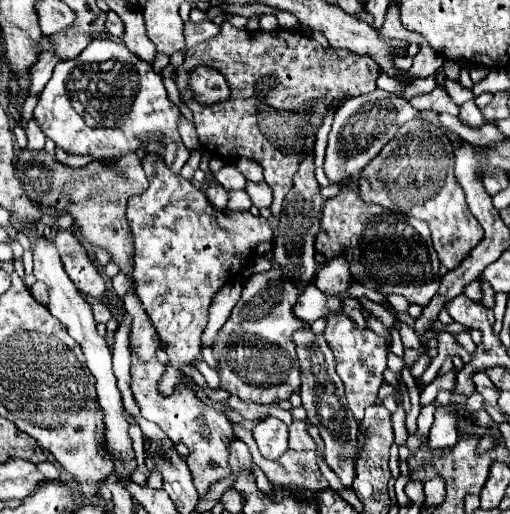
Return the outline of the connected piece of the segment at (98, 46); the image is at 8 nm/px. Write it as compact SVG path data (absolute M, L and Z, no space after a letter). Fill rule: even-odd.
M111 38L93 40L77 58L59 62L33 110L33 120L43 134L67 154L91 154L101 160L143 148L149 154L163 156L167 168L177 176L189 158L189 150L177 132L179 116L181 112L169 100L163 78L143 60L131 56L125 44ZM75 100L81 100L85 112L75 108Z

